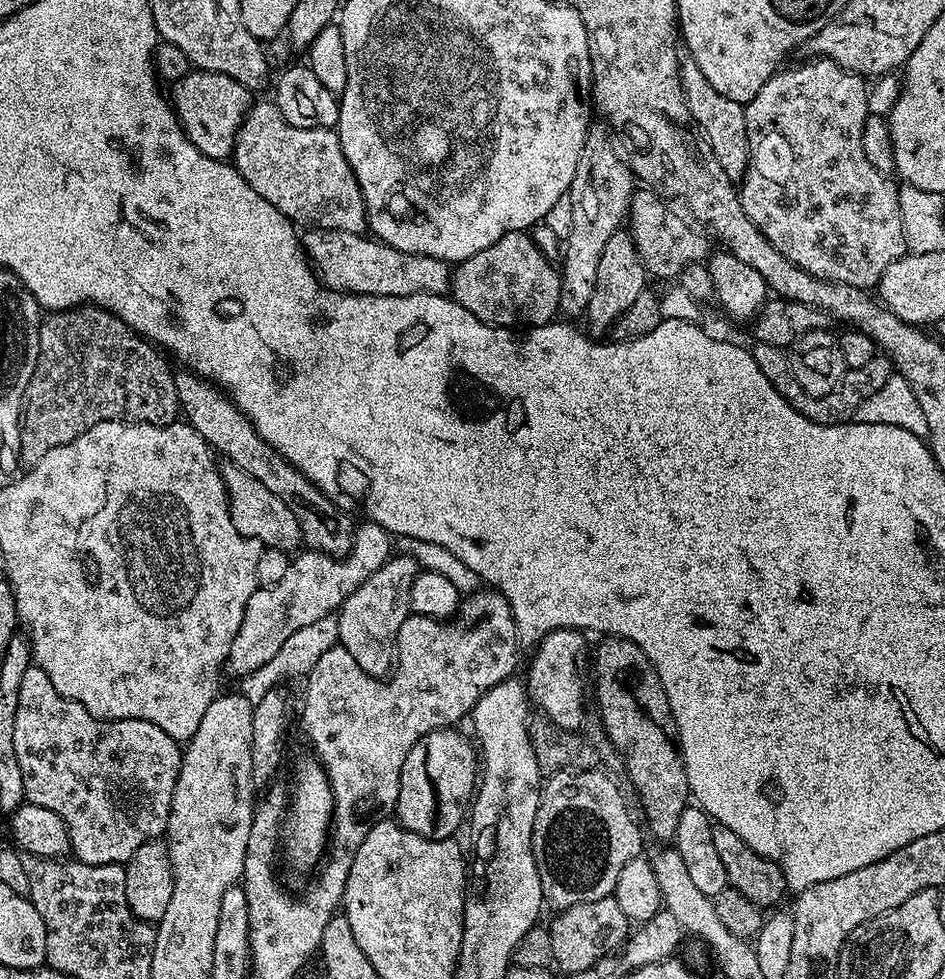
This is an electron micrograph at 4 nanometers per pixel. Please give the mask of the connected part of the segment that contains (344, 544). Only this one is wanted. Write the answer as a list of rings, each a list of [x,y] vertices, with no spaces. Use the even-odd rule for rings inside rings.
[[[187,370],[176,372],[176,389],[183,419],[207,442],[213,453],[221,457],[224,455],[227,463],[246,470],[250,478],[258,478],[258,482],[262,482],[266,490],[271,490],[277,498],[286,502],[286,506],[290,506],[294,519],[298,521],[298,530],[305,549],[338,557],[351,550],[354,523],[352,524],[351,518],[347,516],[349,513],[325,498],[314,480],[306,478],[306,474],[286,462],[286,458],[278,454],[274,446],[267,444],[258,434],[258,430],[254,430],[246,414],[238,410],[238,406],[226,393],[220,391],[217,385]]]

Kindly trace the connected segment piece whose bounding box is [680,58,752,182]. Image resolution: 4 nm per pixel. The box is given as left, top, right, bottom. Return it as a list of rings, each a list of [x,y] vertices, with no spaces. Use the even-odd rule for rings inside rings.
[[[690,58],[681,63],[680,78],[682,90],[685,92],[686,105],[689,106],[689,114],[694,124],[700,127],[698,132],[708,152],[716,160],[717,166],[725,170],[728,178],[734,182],[743,180],[752,157],[750,142],[746,138],[744,105],[718,94],[718,90],[710,86],[706,74],[702,74],[702,70],[698,70],[698,66]]]

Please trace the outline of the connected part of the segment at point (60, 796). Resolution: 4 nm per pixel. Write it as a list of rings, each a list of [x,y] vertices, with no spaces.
[[[31,667],[22,674],[22,687],[18,689],[18,714],[14,718],[14,754],[18,758],[18,766],[22,766],[22,786],[24,787],[24,798],[27,803],[46,806],[46,810],[54,810],[58,818],[68,831],[71,855],[77,856],[81,865],[90,864],[127,864],[128,860],[142,846],[151,840],[159,840],[168,831],[168,819],[170,818],[170,802],[174,794],[174,786],[178,778],[180,769],[180,757],[182,755],[181,745],[166,730],[154,726],[154,722],[145,720],[100,720],[96,716],[91,716],[88,711],[78,702],[70,698],[62,698],[58,690],[54,690],[50,678],[38,667]]]

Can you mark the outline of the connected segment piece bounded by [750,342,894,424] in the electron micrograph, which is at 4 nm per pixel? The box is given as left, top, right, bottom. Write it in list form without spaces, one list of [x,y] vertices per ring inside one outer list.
[[[759,342],[753,343],[753,345],[751,345],[750,351],[754,362],[758,362],[758,370],[762,370],[764,377],[770,381],[770,386],[774,386],[774,390],[778,390],[778,394],[782,394],[782,398],[786,398],[786,402],[790,402],[790,406],[794,406],[794,410],[798,410],[798,414],[810,418],[810,422],[819,424],[849,423],[855,417],[858,406],[862,406],[862,402],[866,398],[870,398],[870,394],[880,390],[883,383],[894,375],[892,361],[883,354],[877,354],[874,358],[870,358],[870,362],[865,362],[857,368],[847,369],[843,378],[838,382],[838,386],[834,386],[834,390],[830,390],[830,394],[815,396],[806,394],[806,390],[802,390],[802,386],[794,378],[785,353],[781,349]]]

